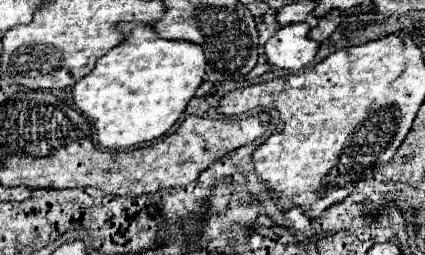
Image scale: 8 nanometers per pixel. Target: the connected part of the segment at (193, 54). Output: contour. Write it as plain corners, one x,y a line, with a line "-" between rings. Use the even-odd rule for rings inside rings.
136,25
134,29
124,31
124,35
126,39
122,41
122,45
102,55
94,71
82,81
78,81
72,89
74,103
92,121
98,131
98,141
106,149
128,149
146,141
154,141
168,133
184,113
196,89
202,85
206,69
204,49
198,49
198,45
194,43
166,41
158,37
150,25

